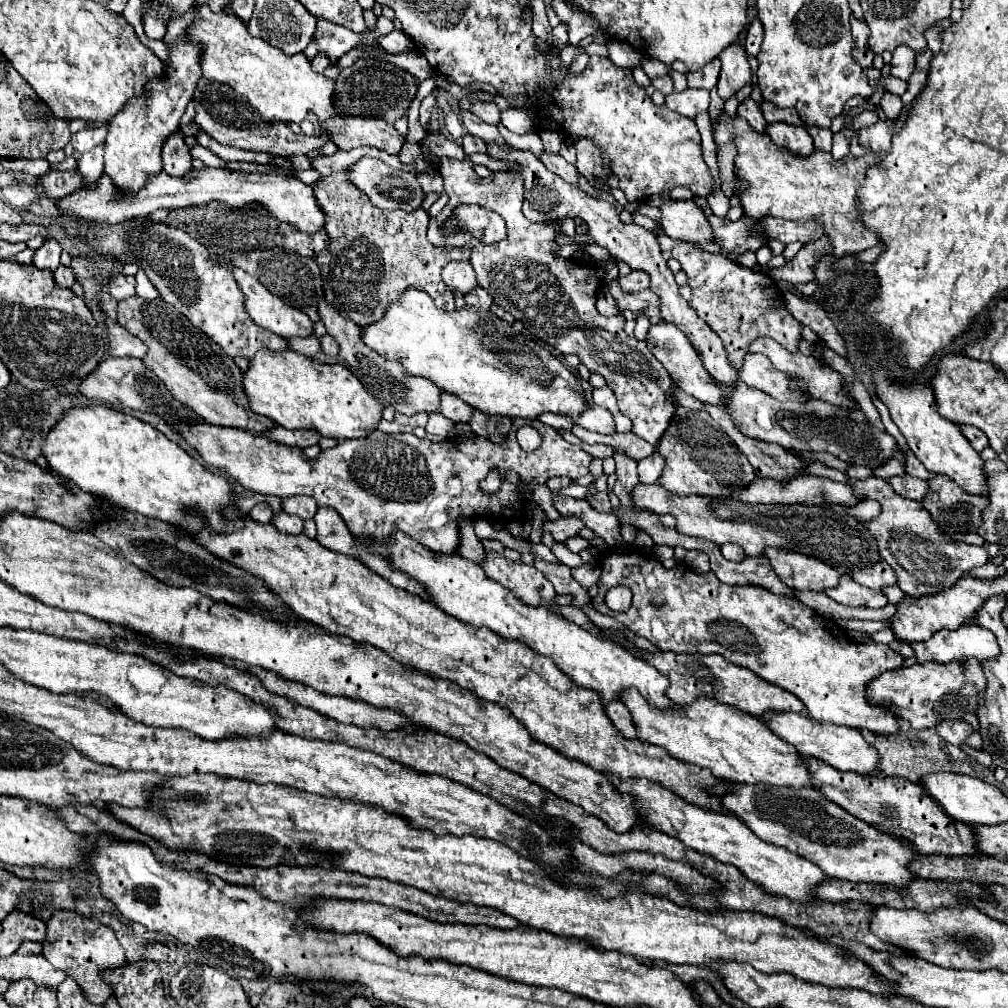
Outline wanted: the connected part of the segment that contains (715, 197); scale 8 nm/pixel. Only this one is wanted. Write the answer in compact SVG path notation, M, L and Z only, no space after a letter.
M714 192L714 194L712 194L712 196L708 196L706 200L708 200L708 206L710 206L712 214L716 214L716 216L724 216L724 214L728 212L728 208L730 208L728 198L726 198L726 196L722 196L720 192Z

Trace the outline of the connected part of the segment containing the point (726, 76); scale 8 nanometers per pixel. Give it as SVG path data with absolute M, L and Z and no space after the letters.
M740 40L730 44L730 48L724 48L718 58L722 62L718 94L722 100L726 100L734 96L738 88L742 88L744 84L750 84L750 64L744 48L740 46Z

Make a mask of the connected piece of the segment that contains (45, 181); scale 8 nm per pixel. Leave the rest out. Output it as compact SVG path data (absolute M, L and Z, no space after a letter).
M48 170L44 176L38 178L38 182L40 182L42 190L56 200L66 196L66 192L74 192L84 186L84 178L78 170L68 170L68 172Z

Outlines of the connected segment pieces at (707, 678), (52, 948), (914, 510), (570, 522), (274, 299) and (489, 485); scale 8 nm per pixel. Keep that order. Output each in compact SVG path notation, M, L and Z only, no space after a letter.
M640 652L640 658L646 660L648 664L652 664L658 672L666 670L666 676L670 680L670 688L666 690L666 696L674 704L682 704L682 706L692 704L696 696L704 694L704 696L712 696L724 704L736 706L752 716L762 716L766 710L806 714L806 706L794 694L762 680L760 676L750 672L748 668L742 668L742 666L728 662L720 654L706 656L706 654L674 654L674 652L656 652L656 654Z
M58 910L48 920L46 940L42 942L42 950L46 960L56 968L72 976L84 990L84 996L92 1004L104 1004L112 996L112 986L104 982L102 970L126 964L124 948L116 940L112 928L100 924L94 918L86 918L74 910Z
M850 480L848 486L852 488L858 500L880 502L880 514L872 520L862 522L862 526L872 532L874 540L878 540L878 552L890 564L890 568L894 568L898 586L906 596L920 598L926 594L942 592L942 588L954 586L968 570L984 566L990 560L984 546L952 542L946 536L942 536L938 526L932 522L930 514L922 508L922 504L898 496L886 480Z
M546 516L546 518L542 520L542 530L544 530L544 534L550 532L556 542L566 542L566 538L578 534L580 528L582 528L582 524L580 524L580 520L576 520L576 518L550 520L550 518Z
M211 253L209 260L232 271L234 278L236 278L238 288L244 292L244 308L246 308L246 312L250 314L250 318L252 318L258 326L268 328L270 332L274 332L274 334L278 334L278 336L282 336L282 338L292 338L292 336L302 336L302 338L306 338L306 336L312 336L312 320L310 320L302 310L298 310L298 308L294 308L294 306L290 306L290 304L284 304L278 296L272 296L270 292L266 292L266 288L264 288L254 276L248 276L248 274L242 272L240 268L230 266L227 260L220 258L217 254Z
M490 472L490 476L482 480L482 492L486 492L486 496L494 496L494 492L498 492L500 486L502 486L502 478L498 476L498 472Z

